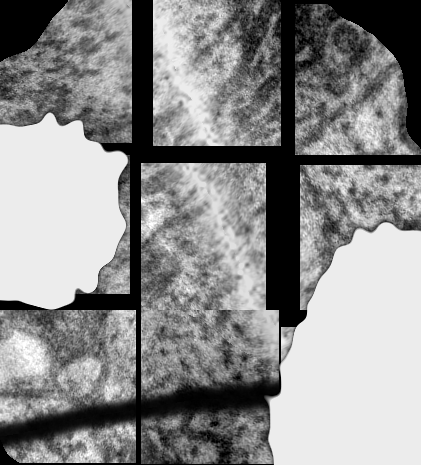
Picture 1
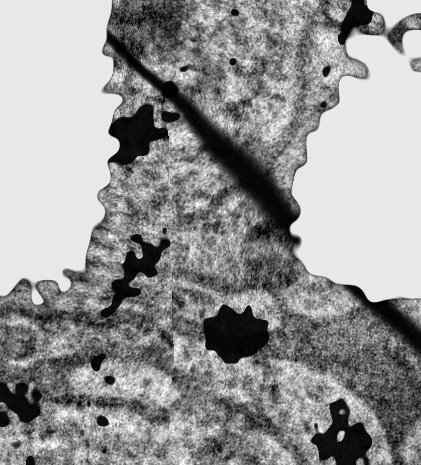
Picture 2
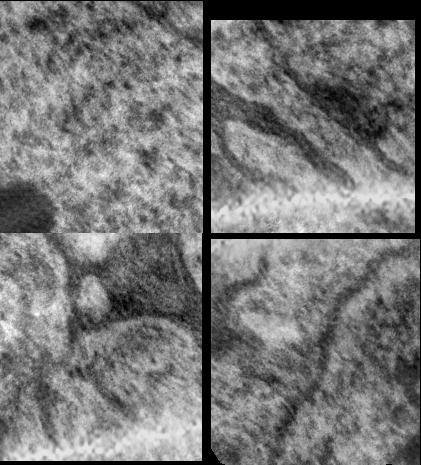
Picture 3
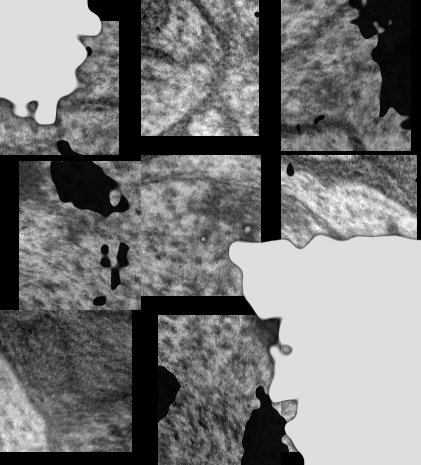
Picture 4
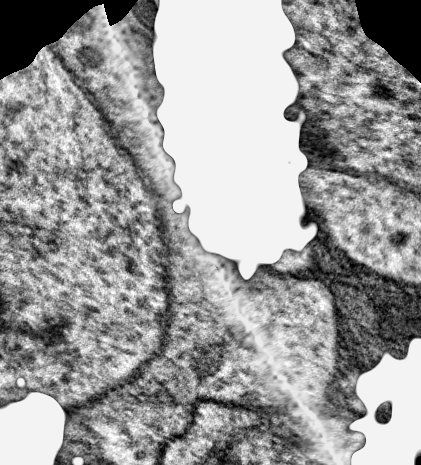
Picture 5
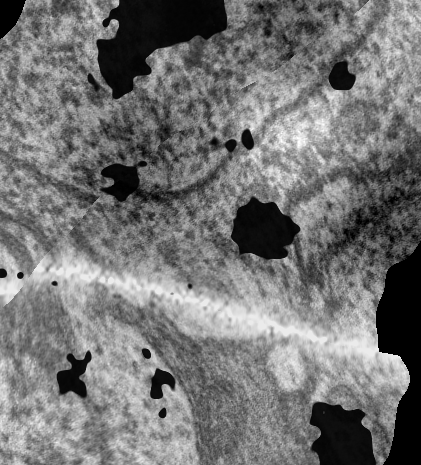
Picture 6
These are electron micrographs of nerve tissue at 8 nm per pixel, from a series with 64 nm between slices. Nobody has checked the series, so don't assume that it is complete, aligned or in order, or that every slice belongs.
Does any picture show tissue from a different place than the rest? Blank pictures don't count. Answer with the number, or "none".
none

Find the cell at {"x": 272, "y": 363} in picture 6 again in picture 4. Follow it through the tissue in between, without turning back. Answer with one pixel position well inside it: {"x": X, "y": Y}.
{"x": 208, "y": 127}

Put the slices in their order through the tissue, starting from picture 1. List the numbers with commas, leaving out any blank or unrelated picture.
1, 2, 3, 5, 4, 6

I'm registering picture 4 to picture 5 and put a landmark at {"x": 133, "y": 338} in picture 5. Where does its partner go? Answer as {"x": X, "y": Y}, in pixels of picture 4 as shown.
{"x": 125, "y": 288}

